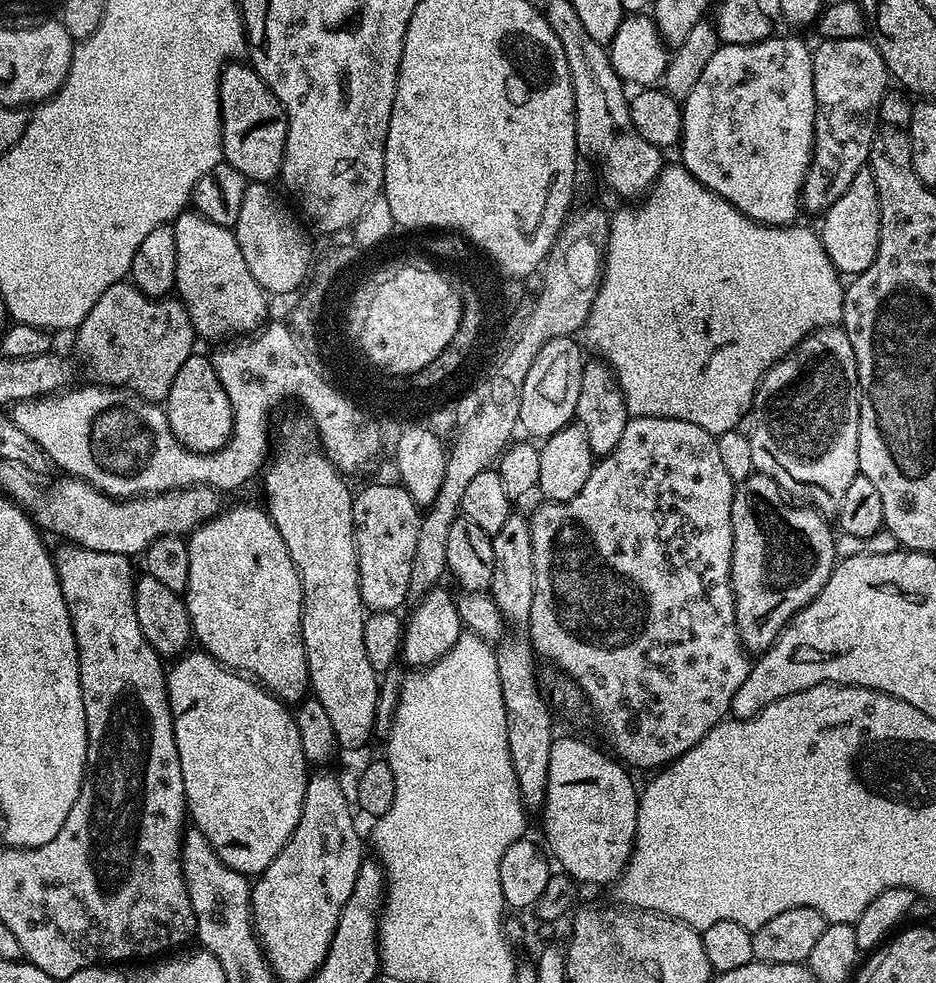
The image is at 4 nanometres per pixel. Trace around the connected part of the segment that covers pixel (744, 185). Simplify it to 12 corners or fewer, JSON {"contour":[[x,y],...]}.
{"contour":[[723,45],[682,102],[684,169],[792,226],[816,99],[809,45]]}

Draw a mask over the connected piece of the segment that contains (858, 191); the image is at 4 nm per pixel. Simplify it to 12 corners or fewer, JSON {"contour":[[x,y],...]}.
{"contour":[[867,166],[823,213],[818,235],[836,271],[862,275],[880,241]]}

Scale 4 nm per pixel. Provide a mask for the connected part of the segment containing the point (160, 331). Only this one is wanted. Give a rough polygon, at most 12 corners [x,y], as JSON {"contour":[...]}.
{"contour":[[110,286],[75,336],[95,383],[167,400],[196,325]]}

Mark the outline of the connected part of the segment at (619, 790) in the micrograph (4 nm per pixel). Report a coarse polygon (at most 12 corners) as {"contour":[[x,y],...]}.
{"contour":[[553,739],[546,848],[584,886],[619,881],[640,805],[629,769]]}

